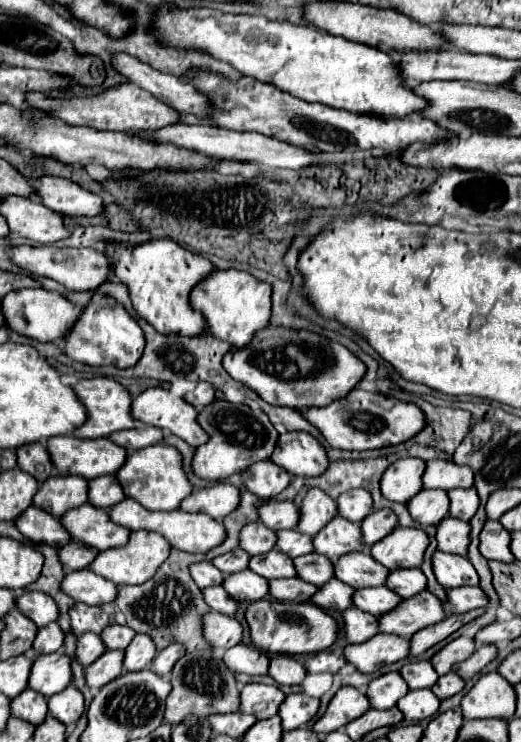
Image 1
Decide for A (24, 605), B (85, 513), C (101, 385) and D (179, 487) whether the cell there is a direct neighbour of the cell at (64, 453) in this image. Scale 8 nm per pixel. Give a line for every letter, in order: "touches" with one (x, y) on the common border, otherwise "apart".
A: apart
B: apart
C: touches (89, 438)
D: touches (123, 464)

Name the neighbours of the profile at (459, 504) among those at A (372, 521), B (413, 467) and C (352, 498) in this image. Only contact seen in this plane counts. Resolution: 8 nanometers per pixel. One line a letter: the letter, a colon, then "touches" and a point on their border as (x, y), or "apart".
A: apart
B: apart
C: apart

